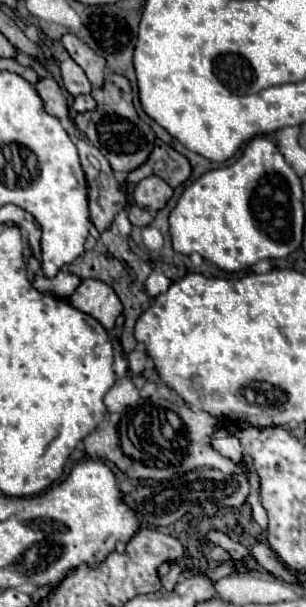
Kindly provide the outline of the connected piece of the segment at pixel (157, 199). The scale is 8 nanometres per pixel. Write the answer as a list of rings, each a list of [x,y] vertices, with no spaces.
[[[147,177],[139,181],[133,191],[135,203],[151,213],[157,213],[159,209],[163,209],[171,195],[173,195],[173,189],[161,177]]]

